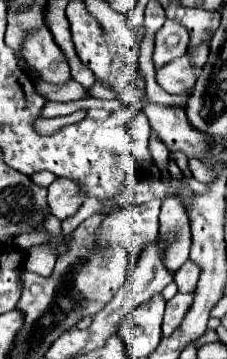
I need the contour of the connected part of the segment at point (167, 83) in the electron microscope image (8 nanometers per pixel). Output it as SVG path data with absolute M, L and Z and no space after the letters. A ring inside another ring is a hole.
M183 54L181 58L171 60L163 68L159 68L155 72L155 80L169 94L183 94L187 88L193 88L197 74L193 62L189 60L189 54Z

